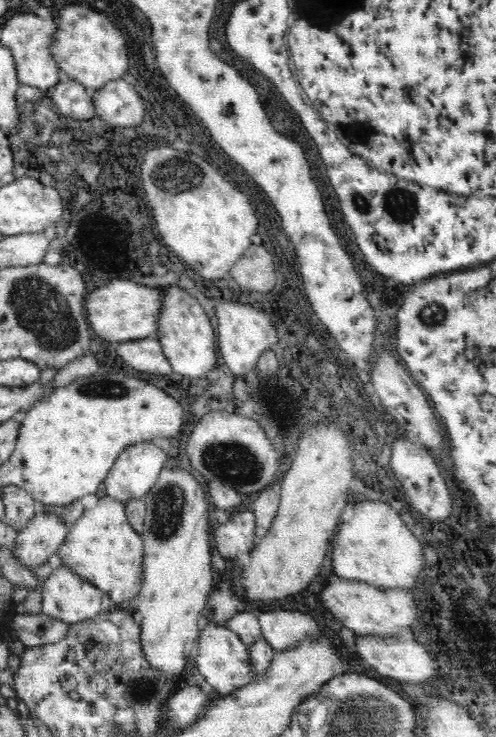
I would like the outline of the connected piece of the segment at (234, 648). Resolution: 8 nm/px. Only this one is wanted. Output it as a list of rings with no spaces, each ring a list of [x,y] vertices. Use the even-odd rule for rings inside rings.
[[[210,622],[205,627],[199,635],[198,656],[195,661],[197,669],[204,676],[207,683],[221,695],[230,694],[230,692],[250,684],[257,675],[254,674],[252,665],[249,664],[248,646],[244,644],[238,634],[226,629],[225,626],[218,626],[218,624]]]

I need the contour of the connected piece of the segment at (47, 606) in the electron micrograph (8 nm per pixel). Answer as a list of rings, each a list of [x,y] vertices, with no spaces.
[[[62,563],[52,574],[42,588],[43,612],[52,618],[63,620],[68,624],[79,623],[93,619],[100,613],[109,612],[110,597],[99,588],[75,574],[69,567]]]

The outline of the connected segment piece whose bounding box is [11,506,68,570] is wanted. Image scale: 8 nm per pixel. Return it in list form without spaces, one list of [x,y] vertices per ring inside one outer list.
[[[39,506],[32,520],[17,531],[11,552],[26,569],[36,570],[57,553],[67,534],[62,517],[46,514]]]

